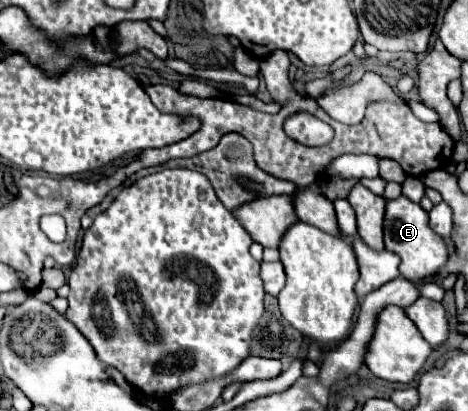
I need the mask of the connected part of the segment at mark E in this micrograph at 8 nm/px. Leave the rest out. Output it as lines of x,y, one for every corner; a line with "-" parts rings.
405,195
385,201
385,219
383,219
383,239
385,247
401,257
399,271
409,281
421,281
425,277
431,277
437,273
449,257
447,245
439,235
433,235
433,229
429,227
427,213
421,209
421,205
413,203

